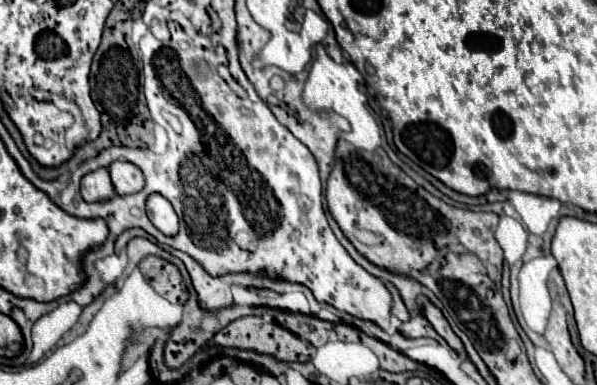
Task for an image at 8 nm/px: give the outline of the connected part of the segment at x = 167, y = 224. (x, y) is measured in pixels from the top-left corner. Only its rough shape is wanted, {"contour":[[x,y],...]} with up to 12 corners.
{"contour":[[166,198],[146,202],[150,222],[164,236],[178,234],[178,216]]}

